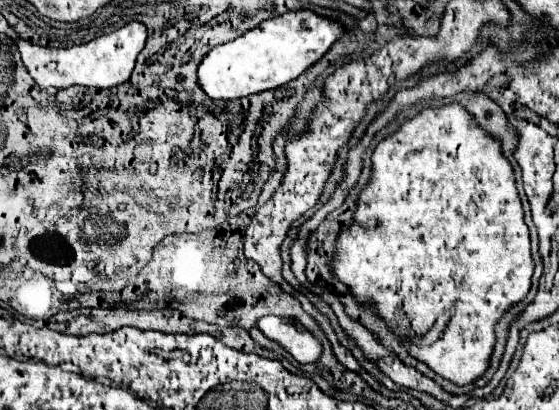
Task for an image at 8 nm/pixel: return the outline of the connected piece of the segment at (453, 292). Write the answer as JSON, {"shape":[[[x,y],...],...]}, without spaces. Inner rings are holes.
{"shape":[[[451,103],[451,105],[441,105],[441,107],[425,107],[423,111],[419,111],[413,119],[407,119],[395,133],[387,135],[385,139],[379,141],[379,145],[375,147],[373,155],[371,155],[371,179],[365,185],[365,189],[357,195],[357,205],[353,211],[353,221],[347,229],[343,229],[337,237],[335,243],[335,251],[331,255],[329,261],[331,273],[333,277],[349,287],[349,293],[361,303],[371,303],[373,305],[373,313],[377,317],[383,319],[383,323],[389,329],[397,327],[405,327],[401,317],[407,317],[411,323],[409,327],[413,329],[413,339],[401,339],[403,347],[407,349],[407,353],[411,357],[415,357],[417,361],[429,365],[429,369],[433,369],[437,375],[441,375],[443,379],[453,381],[455,385],[469,385],[473,381],[477,381],[487,369],[489,369],[489,359],[495,347],[495,325],[499,323],[499,319],[507,313],[509,307],[513,307],[515,303],[523,301],[531,289],[531,277],[533,277],[533,257],[531,257],[531,241],[529,241],[529,229],[523,221],[523,209],[521,209],[521,199],[515,187],[515,177],[513,177],[513,167],[511,163],[503,157],[501,151],[501,141],[497,141],[493,135],[489,135],[483,127],[479,127],[473,121],[473,115],[459,103]],[[445,311],[455,311],[453,319],[449,321],[447,329],[443,331],[443,335],[431,343],[431,345],[421,345],[419,339],[433,329],[435,321],[439,319],[439,315],[443,315]]]}

